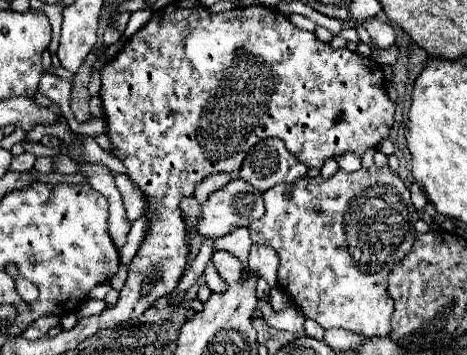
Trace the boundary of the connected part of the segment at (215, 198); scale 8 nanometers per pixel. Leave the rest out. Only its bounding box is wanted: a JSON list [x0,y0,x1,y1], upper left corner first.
[197,178,265,238]

